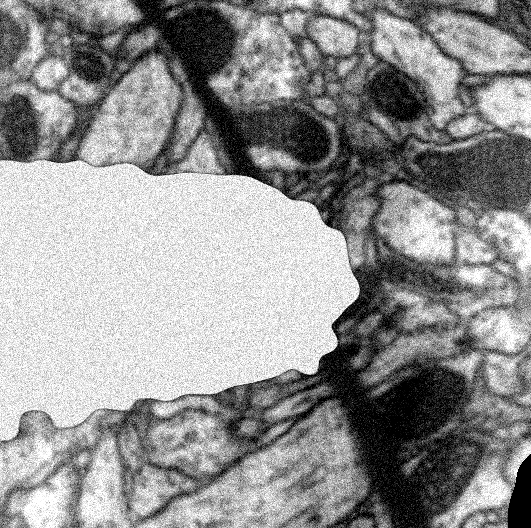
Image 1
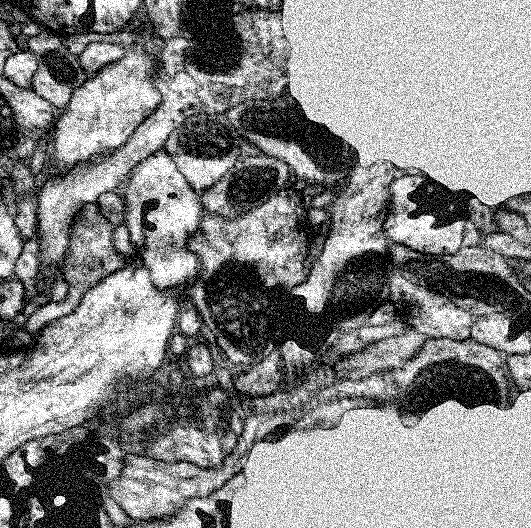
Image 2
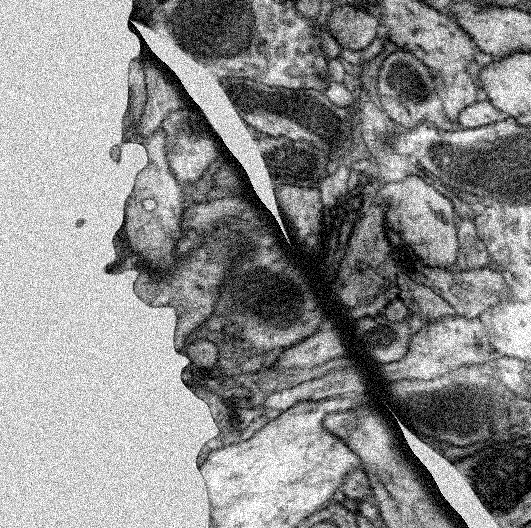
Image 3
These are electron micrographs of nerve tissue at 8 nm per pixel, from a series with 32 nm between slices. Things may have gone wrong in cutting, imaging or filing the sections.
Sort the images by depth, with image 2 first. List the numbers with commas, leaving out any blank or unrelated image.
2, 1, 3

